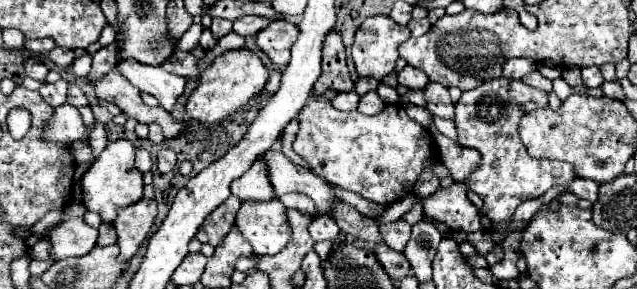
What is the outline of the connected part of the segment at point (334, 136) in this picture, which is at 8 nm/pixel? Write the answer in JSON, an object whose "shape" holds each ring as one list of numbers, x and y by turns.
{"shape":[[330,96,308,98,298,114,298,124,300,128,292,144,294,152,314,168,316,176,382,206,412,192,416,178,428,166,438,178,450,174,438,158,434,138,426,128,410,120,400,104,388,104,380,114,366,116,362,112,336,110]]}

